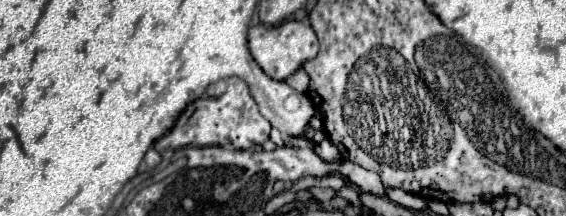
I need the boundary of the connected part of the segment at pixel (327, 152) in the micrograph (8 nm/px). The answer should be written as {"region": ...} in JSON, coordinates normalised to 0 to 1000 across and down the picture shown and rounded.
{"region":[[[569,648],[569,657],[551,657],[551,694],[572,741],[572,750],[601,750],[604,713],[601,694],[583,657],[583,648]]]}

